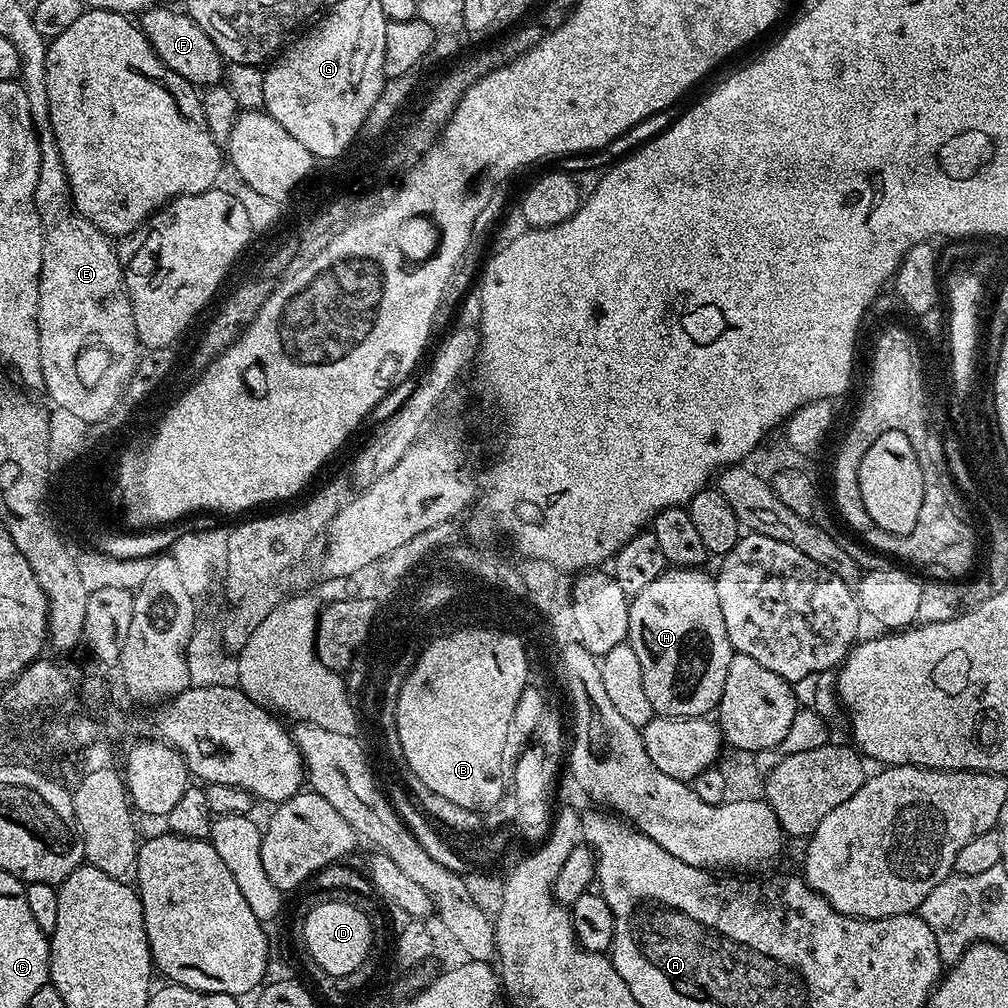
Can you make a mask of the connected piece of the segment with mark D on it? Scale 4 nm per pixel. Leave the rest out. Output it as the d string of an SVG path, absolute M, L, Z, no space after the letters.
M343 902L323 903L304 914L302 922L304 922L302 931L306 950L327 974L335 977L350 974L352 970L357 970L373 951L371 922L357 906L350 906Z

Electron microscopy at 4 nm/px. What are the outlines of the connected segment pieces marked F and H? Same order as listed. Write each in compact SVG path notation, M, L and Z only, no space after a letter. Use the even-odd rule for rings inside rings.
M153 6L139 13L140 29L146 34L150 46L158 54L158 58L174 74L186 78L193 86L211 86L221 83L226 76L226 61L220 51L210 42L206 30L198 26L183 10L175 12L172 8Z
M669 567L650 586L638 590L628 605L630 622L626 643L638 654L642 666L642 686L650 698L653 713L658 716L678 716L681 720L704 718L708 711L719 709L722 690L726 687L726 670L734 649L722 622L722 606L718 603L716 581L700 568Z

